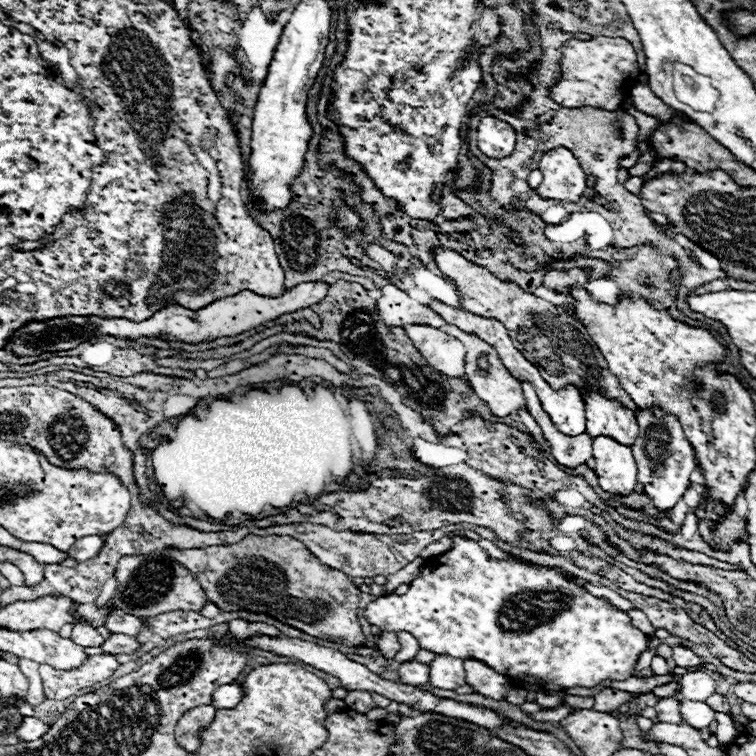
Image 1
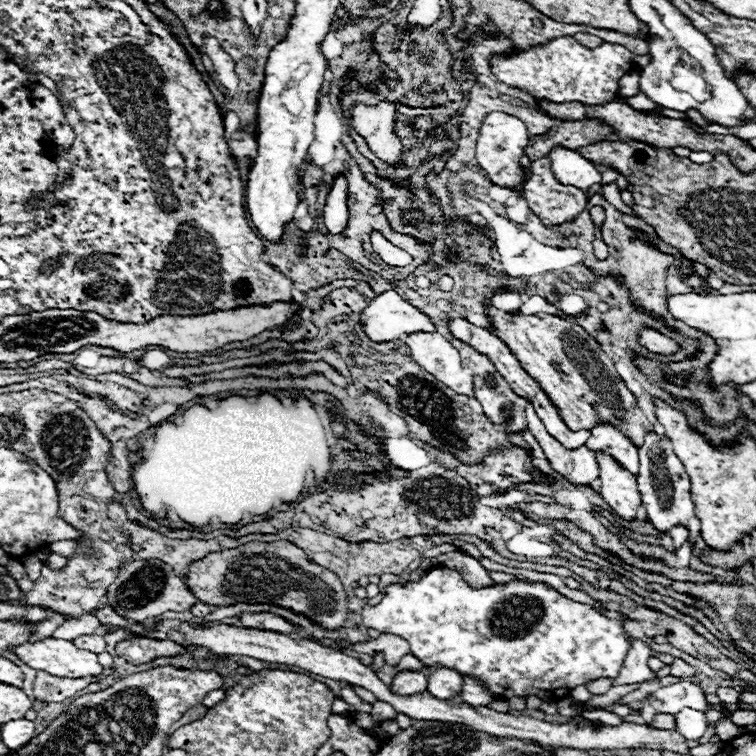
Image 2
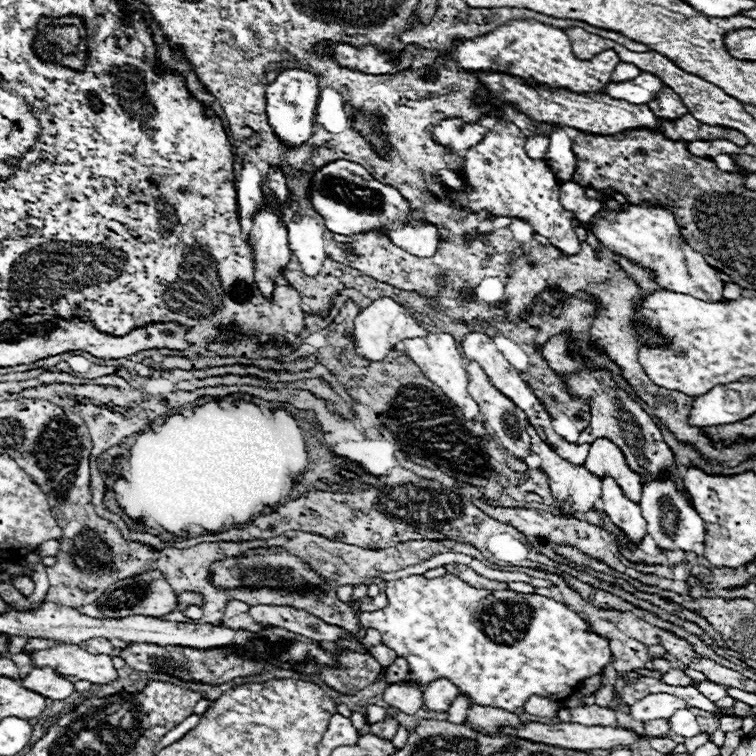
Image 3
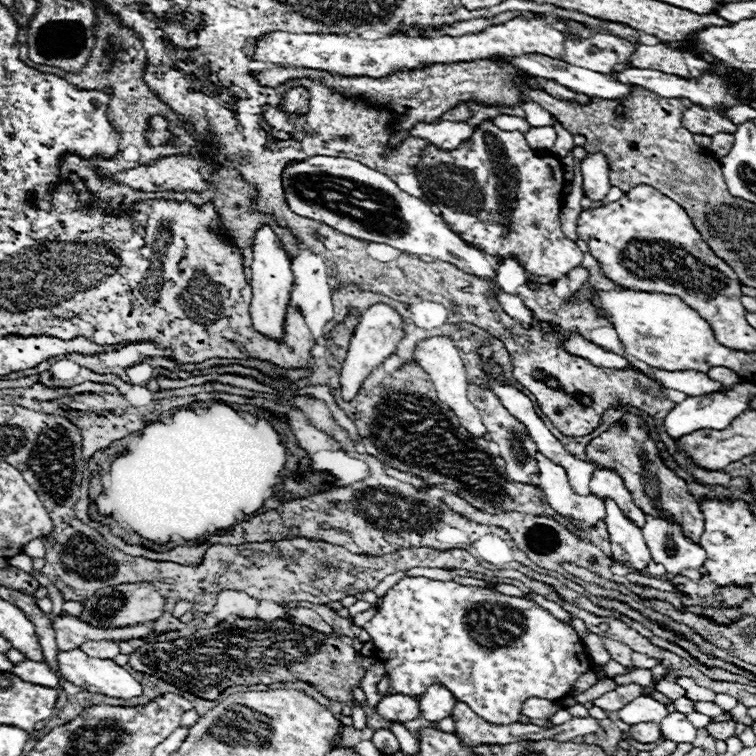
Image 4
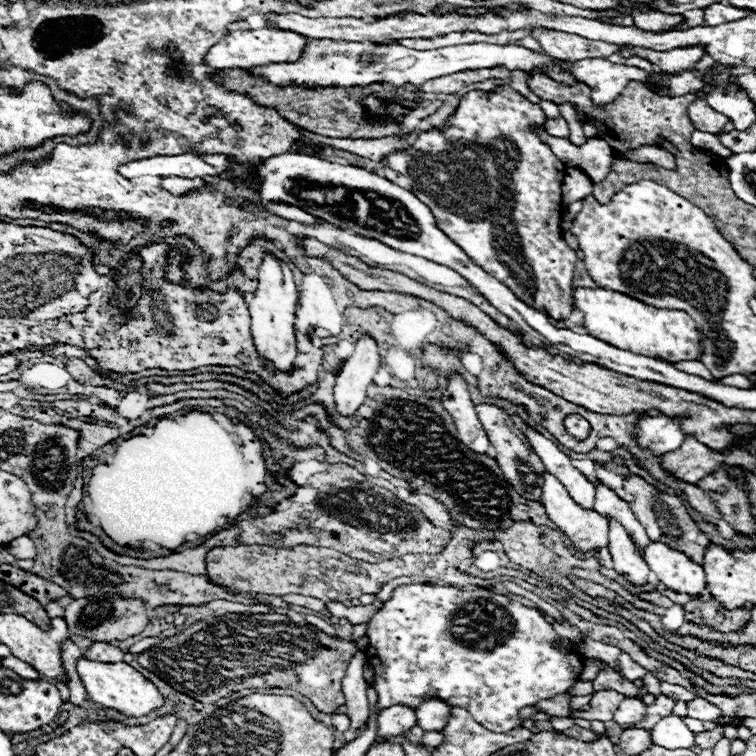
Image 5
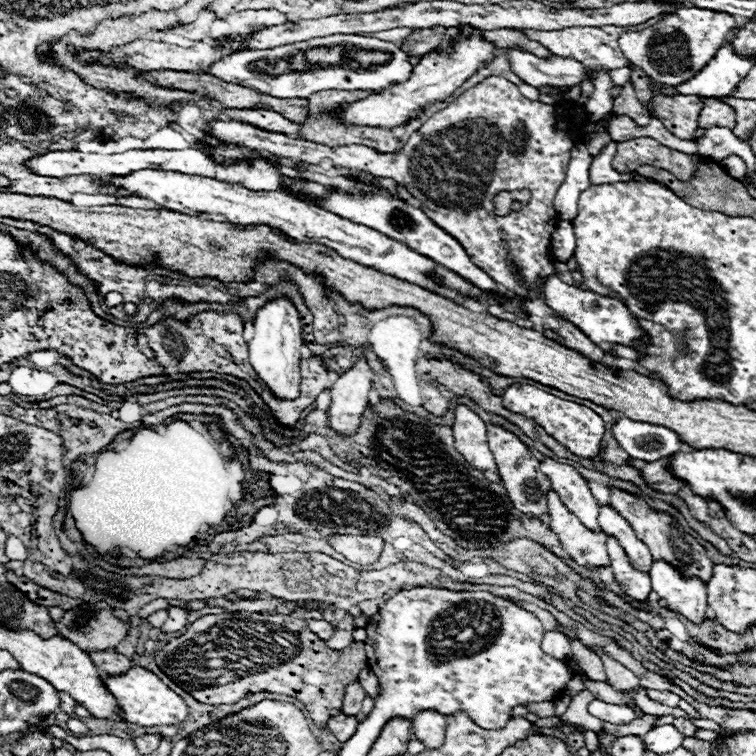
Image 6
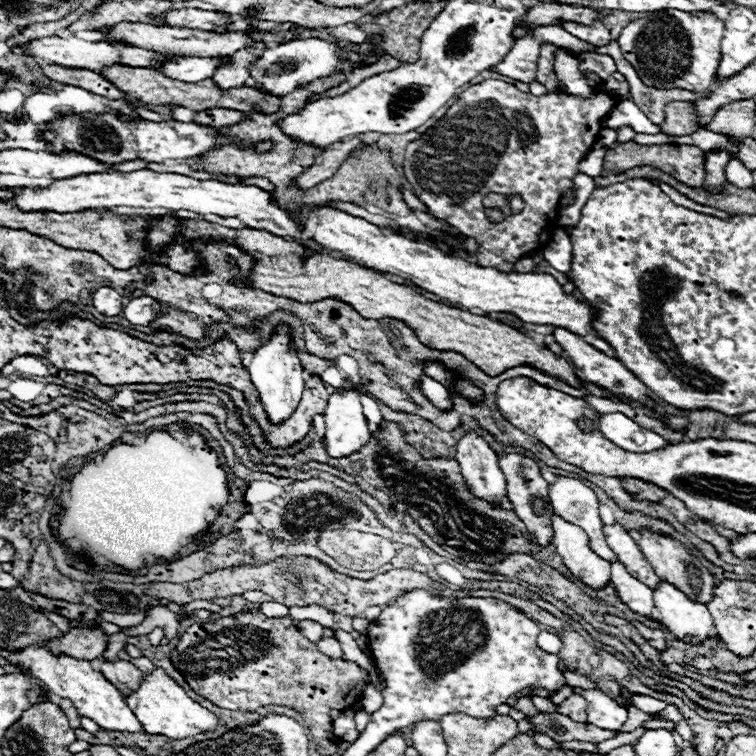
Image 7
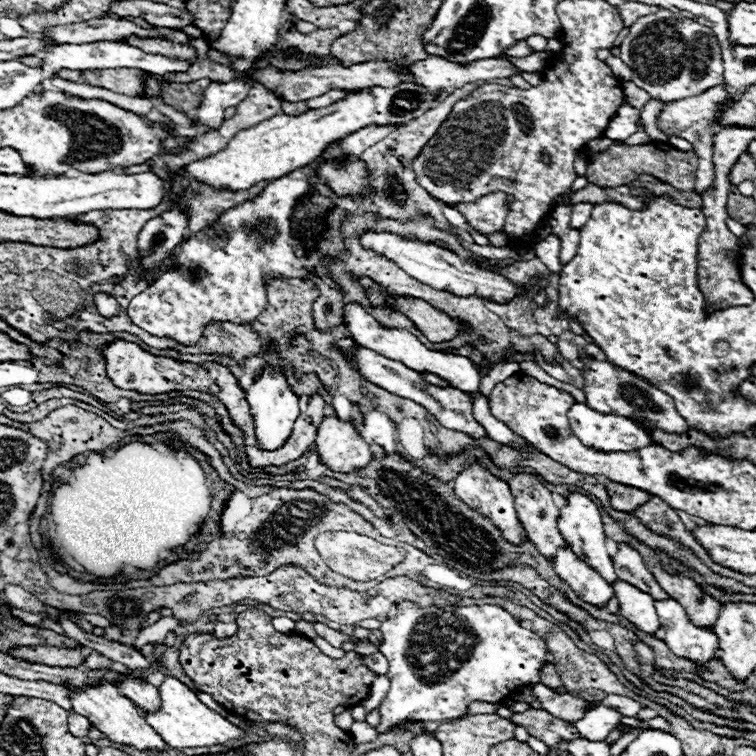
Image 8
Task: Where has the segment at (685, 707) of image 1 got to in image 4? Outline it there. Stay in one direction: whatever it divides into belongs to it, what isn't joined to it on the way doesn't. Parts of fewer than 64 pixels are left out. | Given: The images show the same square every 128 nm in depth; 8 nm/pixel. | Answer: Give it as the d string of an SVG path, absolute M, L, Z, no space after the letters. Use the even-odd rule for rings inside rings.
M670 712L662 722L660 722L662 736L668 740L680 744L680 742L694 742L696 738L696 728L688 722L686 714L680 712Z

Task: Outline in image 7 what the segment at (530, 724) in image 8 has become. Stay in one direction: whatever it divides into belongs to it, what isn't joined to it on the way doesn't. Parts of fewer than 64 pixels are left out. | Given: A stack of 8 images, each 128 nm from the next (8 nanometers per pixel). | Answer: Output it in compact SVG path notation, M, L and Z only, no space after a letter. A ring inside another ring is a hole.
M558 712L554 714L538 714L536 718L528 718L534 724L536 732L544 732L546 736L554 738L556 742L570 742L570 740L582 740L582 742L602 742L608 738L614 738L620 734L620 730L602 730L592 724L580 724L570 720L568 716L562 716Z

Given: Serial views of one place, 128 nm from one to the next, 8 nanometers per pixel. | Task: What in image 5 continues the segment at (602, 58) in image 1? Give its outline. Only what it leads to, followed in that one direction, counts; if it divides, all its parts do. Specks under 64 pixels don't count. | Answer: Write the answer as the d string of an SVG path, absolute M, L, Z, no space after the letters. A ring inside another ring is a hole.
M260 28L260 30L234 30L224 40L220 40L206 56L206 64L212 68L252 68L262 64L280 64L280 62L298 62L308 38L290 30L274 30L274 28Z

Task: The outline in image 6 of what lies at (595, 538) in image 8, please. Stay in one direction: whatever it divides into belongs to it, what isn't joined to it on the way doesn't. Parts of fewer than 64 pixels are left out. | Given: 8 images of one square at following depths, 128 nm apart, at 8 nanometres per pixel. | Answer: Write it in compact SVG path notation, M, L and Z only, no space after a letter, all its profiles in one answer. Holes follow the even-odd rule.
M544 458L540 462L544 474L548 474L552 488L558 492L560 500L572 510L584 526L590 526L590 530L600 530L598 526L598 502L592 496L586 480L578 474L578 470L570 464L558 462L554 458Z

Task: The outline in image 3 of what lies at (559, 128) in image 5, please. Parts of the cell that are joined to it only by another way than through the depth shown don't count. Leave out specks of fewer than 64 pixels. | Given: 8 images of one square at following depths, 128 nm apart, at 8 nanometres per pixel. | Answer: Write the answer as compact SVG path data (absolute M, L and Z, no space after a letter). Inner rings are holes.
M539 135L528 138L525 143L527 155L532 159L544 159L549 141L550 139L547 136Z

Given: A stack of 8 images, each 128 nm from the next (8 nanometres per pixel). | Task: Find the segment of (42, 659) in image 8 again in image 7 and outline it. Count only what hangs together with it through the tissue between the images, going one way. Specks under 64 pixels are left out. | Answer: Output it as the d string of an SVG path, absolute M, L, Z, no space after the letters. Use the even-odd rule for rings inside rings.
M70 628L64 632L62 638L48 640L46 646L58 654L68 654L72 658L84 658L84 660L94 660L100 658L102 652L106 650L106 634L100 628Z

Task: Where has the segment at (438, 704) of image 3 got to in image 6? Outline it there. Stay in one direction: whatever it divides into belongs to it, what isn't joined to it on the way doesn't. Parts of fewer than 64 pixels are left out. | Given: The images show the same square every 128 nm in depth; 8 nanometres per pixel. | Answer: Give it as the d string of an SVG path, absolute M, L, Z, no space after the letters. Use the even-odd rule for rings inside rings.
M422 710L412 718L412 732L418 740L426 744L426 748L438 748L444 744L446 716L436 710Z

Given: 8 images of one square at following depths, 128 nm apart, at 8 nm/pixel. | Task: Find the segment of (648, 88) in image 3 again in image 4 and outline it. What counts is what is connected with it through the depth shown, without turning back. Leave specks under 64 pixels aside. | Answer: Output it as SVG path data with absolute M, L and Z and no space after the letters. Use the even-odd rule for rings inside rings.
M528 56L528 58L514 58L510 64L526 70L532 76L542 76L556 80L570 90L588 94L588 96L598 96L598 98L608 98L608 100L626 100L632 92L632 84L622 84L614 80L610 74L600 74L592 72L586 68L572 66L568 62L556 62L552 58L544 56Z

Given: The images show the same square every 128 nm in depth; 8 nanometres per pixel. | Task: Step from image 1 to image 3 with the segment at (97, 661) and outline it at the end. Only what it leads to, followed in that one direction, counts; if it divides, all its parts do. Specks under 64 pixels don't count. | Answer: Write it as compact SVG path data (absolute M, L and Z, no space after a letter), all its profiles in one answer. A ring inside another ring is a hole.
M32 668L28 678L22 682L24 688L34 690L36 694L50 698L50 700L64 700L74 694L74 682L68 682L66 678L60 678L54 670L40 670Z

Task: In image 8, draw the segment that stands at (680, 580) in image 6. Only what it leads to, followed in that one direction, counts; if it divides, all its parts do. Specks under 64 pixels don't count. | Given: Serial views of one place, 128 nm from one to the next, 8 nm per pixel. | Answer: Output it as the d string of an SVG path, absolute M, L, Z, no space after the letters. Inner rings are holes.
M656 600L654 606L658 610L664 642L676 656L688 658L696 664L704 664L710 658L718 656L720 648L716 632L694 626L678 600Z

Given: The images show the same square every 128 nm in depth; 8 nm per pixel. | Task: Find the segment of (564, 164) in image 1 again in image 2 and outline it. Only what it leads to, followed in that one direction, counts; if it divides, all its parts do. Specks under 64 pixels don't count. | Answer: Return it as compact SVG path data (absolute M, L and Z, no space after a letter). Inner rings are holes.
M550 158L532 162L532 176L524 188L524 198L544 224L562 224L586 208L586 190L564 186L550 168Z

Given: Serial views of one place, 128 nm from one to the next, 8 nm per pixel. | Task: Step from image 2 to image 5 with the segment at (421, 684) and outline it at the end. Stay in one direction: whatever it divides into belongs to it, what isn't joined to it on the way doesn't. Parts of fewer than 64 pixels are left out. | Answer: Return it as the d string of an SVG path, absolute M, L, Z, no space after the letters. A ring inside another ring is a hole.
M390 706L380 710L378 716L378 740L386 740L390 736L402 736L416 724L414 708L410 706Z

